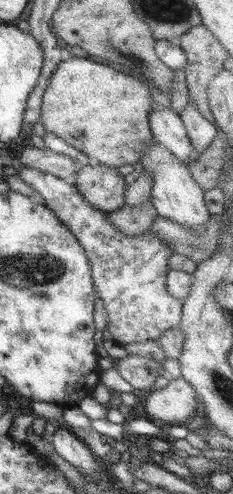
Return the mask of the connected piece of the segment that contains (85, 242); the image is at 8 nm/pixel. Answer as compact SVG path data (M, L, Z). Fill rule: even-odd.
M18 165L18 171L21 180L39 193L40 199L42 199L40 202L45 202L45 206L50 208L61 222L65 223L68 230L85 249L85 254L91 265L96 298L103 300L108 318L107 330L113 335L113 341L119 345L126 345L140 343L145 340L158 340L167 330L178 326L183 314L183 300L173 297L165 286L166 274L170 271L169 257L174 254L174 251L159 233L147 229L139 235L125 235L109 221L108 213L93 207L85 201L85 197L79 193L75 184L68 183L65 179L57 177L57 175L47 174L25 165Z

